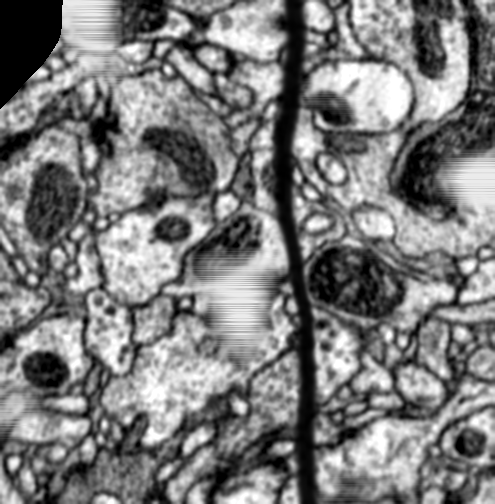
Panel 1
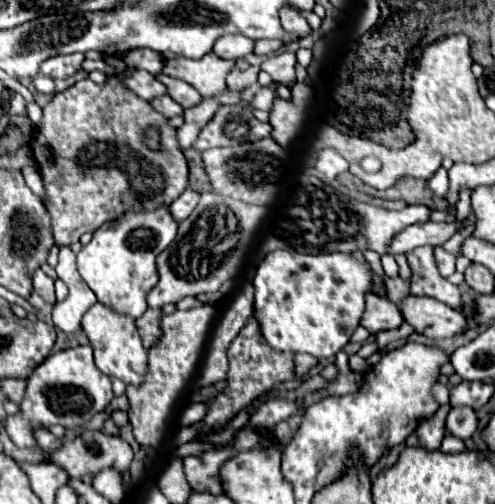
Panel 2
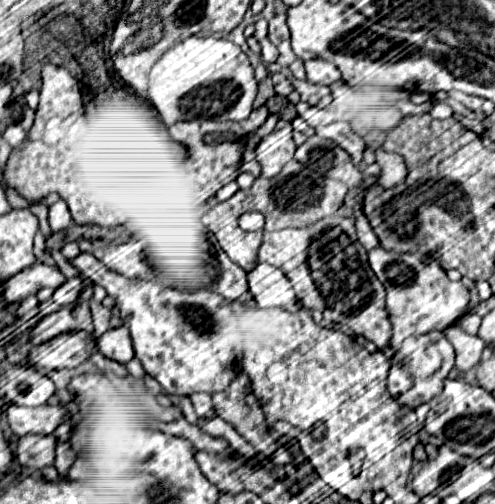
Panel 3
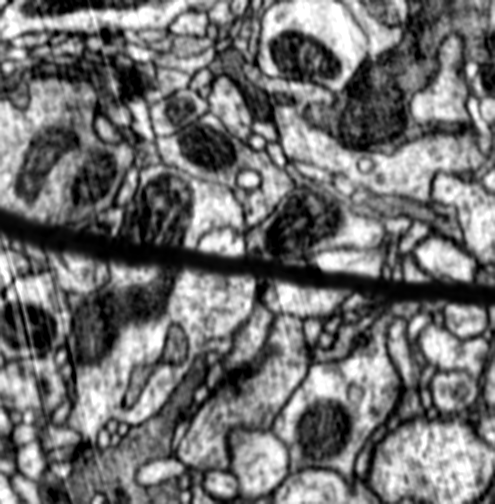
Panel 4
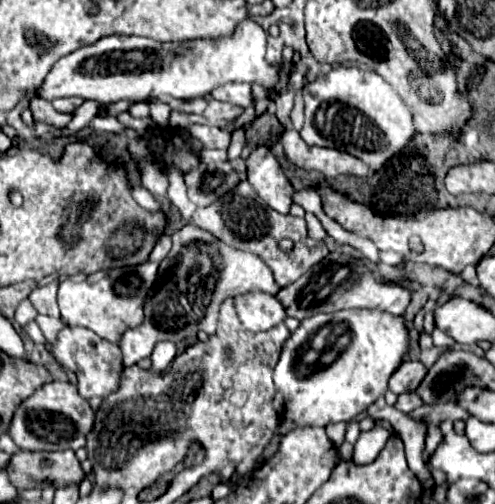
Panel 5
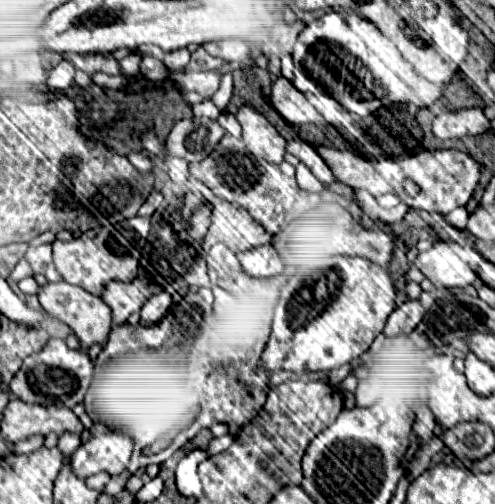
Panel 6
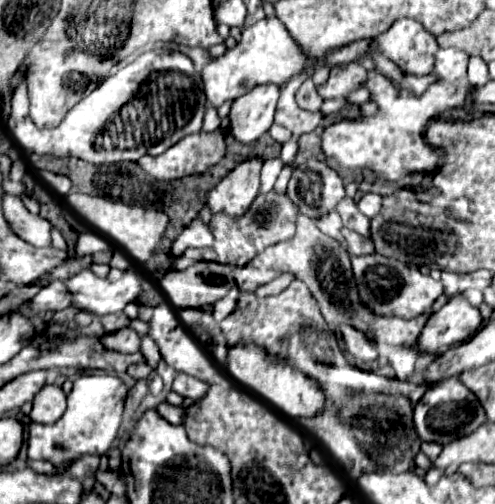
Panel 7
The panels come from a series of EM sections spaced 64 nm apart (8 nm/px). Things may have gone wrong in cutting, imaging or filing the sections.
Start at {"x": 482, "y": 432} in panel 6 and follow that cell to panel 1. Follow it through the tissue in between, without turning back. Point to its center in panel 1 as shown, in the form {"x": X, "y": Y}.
{"x": 434, "y": 500}

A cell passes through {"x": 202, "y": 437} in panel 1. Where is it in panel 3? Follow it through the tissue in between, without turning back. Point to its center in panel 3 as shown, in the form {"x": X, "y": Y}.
{"x": 282, "y": 457}

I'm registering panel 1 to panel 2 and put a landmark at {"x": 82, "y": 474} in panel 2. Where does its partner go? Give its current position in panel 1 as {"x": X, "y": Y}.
{"x": 36, "y": 438}

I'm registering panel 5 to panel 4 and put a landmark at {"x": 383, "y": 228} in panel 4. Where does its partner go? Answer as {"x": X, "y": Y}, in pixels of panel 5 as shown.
{"x": 417, "y": 290}

